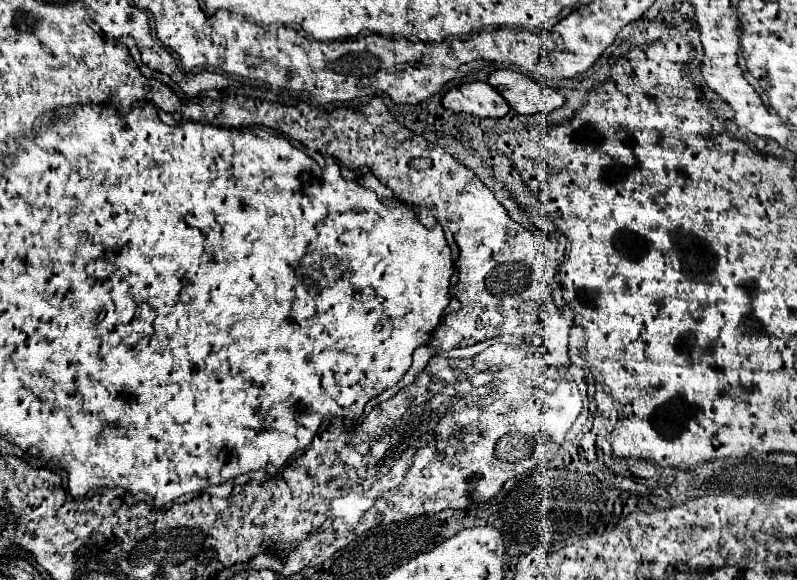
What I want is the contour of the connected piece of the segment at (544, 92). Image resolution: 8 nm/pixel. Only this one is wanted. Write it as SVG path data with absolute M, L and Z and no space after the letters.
M502 69L488 77L488 83L508 101L508 105L522 115L552 113L564 105L564 97L556 89L548 89L520 71Z

